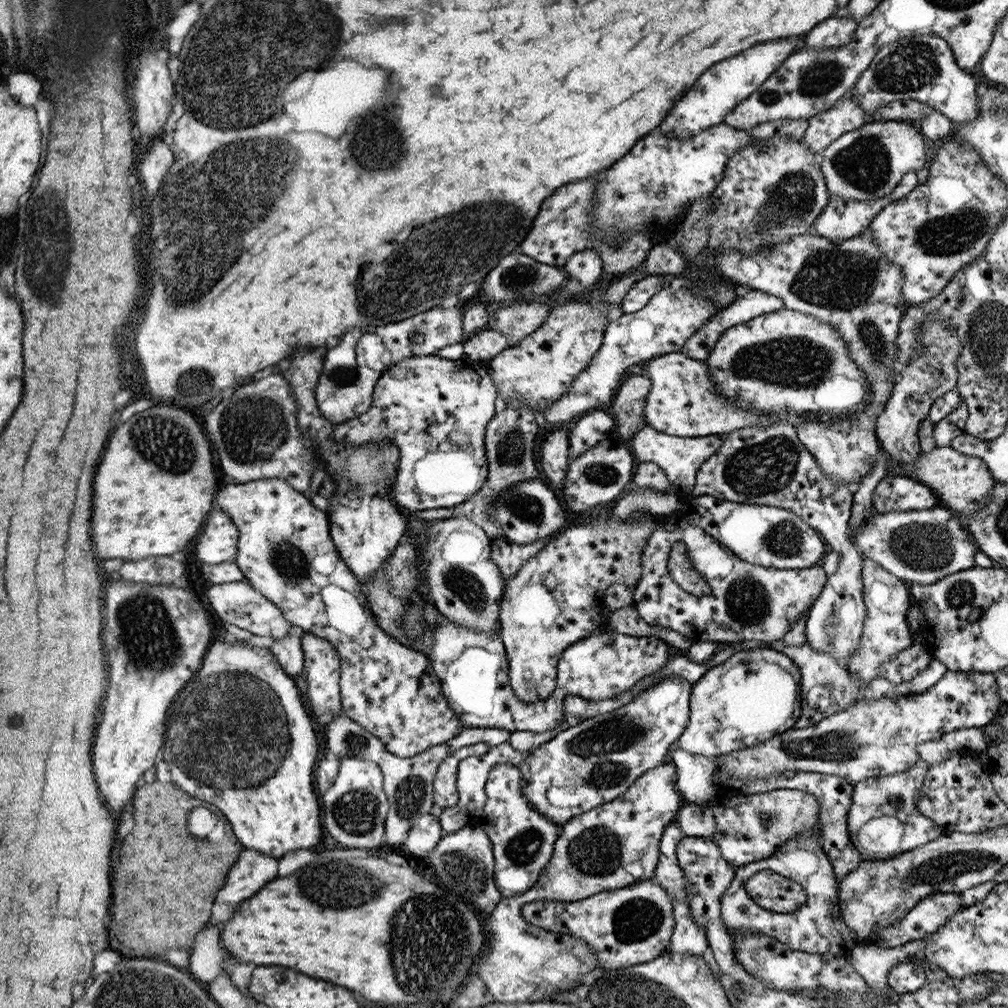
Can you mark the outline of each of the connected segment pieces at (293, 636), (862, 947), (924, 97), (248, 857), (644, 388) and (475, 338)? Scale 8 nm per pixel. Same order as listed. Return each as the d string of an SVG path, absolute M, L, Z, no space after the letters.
M295 630L285 636L275 640L270 649L281 663L282 668L286 674L293 676L302 670L305 666L304 647L301 645L301 636L296 634Z
M925 939L915 940L894 948L880 948L868 942L858 944L850 952L854 970L864 978L872 993L882 993L888 989L888 974L893 966L905 962L911 955L922 957L925 954Z
M912 34L882 46L845 97L853 95L870 121L876 119L877 112L889 102L917 100L947 116L954 127L964 126L979 117L976 82L965 71L956 64L946 41L932 34Z
M242 849L226 877L226 886L218 892L220 904L238 904L250 898L276 876L276 858L252 849Z
M646 374L631 375L612 399L612 414L622 440L630 440L645 424L645 406L651 389Z
M484 328L465 338L463 347L468 360L485 364L509 347L509 338L500 331Z

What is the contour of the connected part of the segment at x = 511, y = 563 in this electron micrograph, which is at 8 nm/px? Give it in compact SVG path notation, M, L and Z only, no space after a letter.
M506 536L494 538L492 540L492 554L490 554L490 558L493 559L494 564L496 564L507 581L519 572L520 567L526 561L536 557L549 544L549 541L548 538L543 538L530 544L518 544L512 542Z

